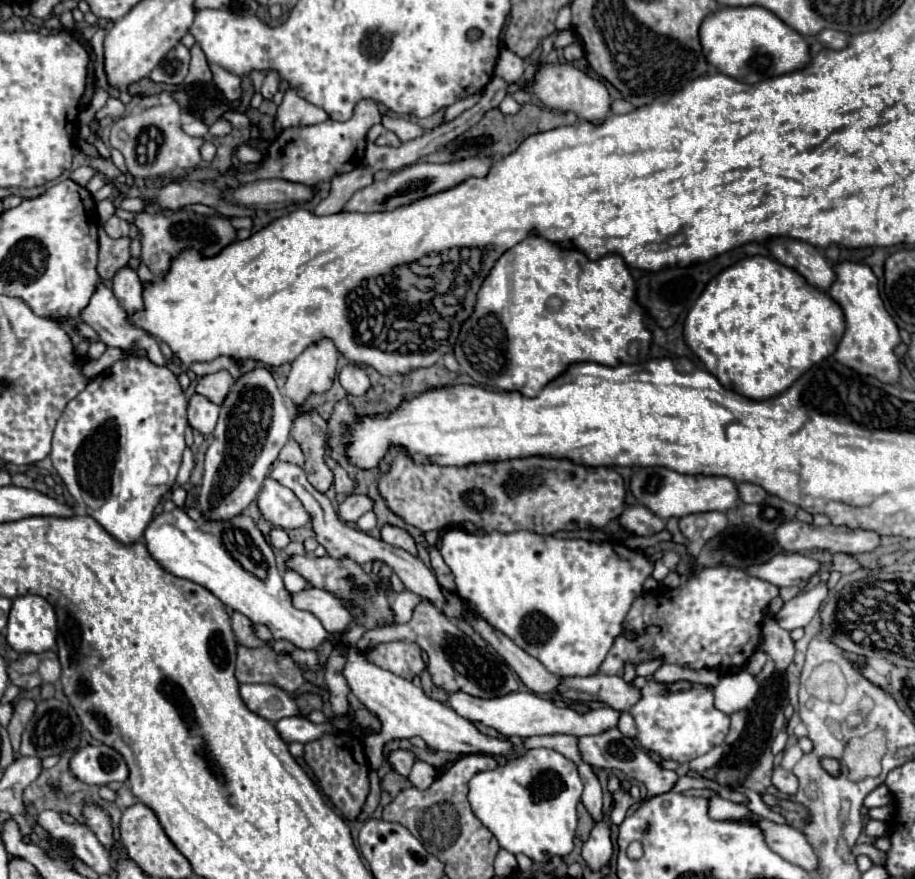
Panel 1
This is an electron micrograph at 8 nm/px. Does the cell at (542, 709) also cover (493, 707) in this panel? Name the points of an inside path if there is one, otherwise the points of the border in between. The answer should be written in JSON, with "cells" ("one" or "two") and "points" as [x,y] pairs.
{"cells":"one","points":[[517,710]]}

